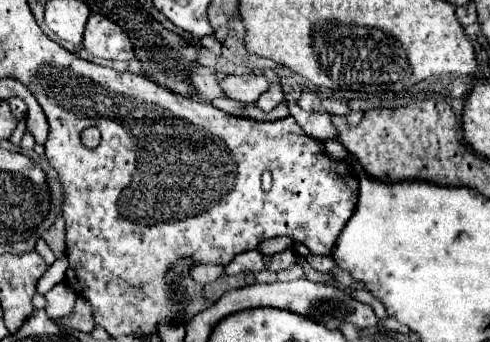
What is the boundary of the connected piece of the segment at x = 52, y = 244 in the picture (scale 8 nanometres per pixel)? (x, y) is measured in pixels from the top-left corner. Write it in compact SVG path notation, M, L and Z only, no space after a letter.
M59 218L53 224L53 228L43 234L43 238L45 238L47 246L55 252L55 256L63 258L63 254L65 254L65 220Z

